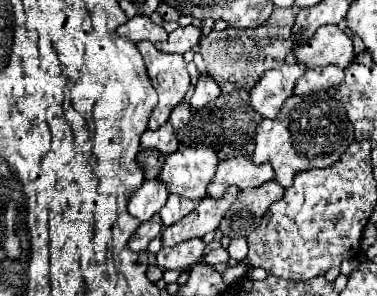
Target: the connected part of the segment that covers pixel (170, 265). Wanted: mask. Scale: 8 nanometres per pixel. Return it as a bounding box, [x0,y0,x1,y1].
[156,239,206,271]

